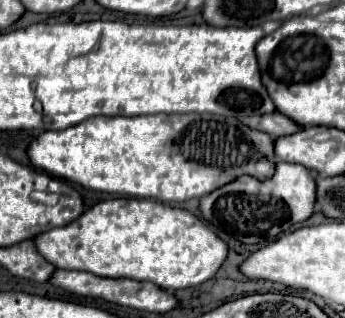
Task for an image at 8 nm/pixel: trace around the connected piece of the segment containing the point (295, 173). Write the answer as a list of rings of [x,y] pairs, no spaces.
[[[277,163],[277,171],[271,179],[263,183],[255,177],[239,177],[233,183],[215,189],[213,193],[201,197],[201,217],[209,225],[217,225],[217,235],[229,243],[231,253],[225,265],[219,269],[217,277],[231,277],[231,279],[245,279],[239,273],[241,261],[245,261],[257,249],[269,245],[279,233],[287,233],[291,225],[307,221],[315,211],[317,189],[315,189],[315,175],[313,171],[293,165],[293,163]]]

